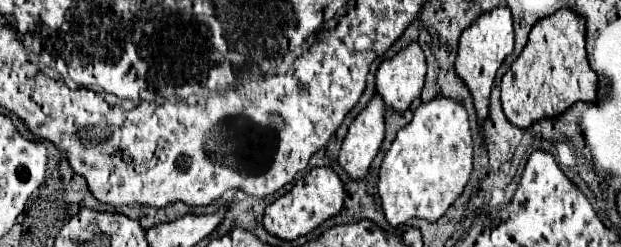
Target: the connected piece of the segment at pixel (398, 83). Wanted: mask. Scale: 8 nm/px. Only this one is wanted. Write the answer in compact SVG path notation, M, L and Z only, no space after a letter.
M417 43L385 59L377 69L377 93L387 109L407 111L425 83L425 55Z

